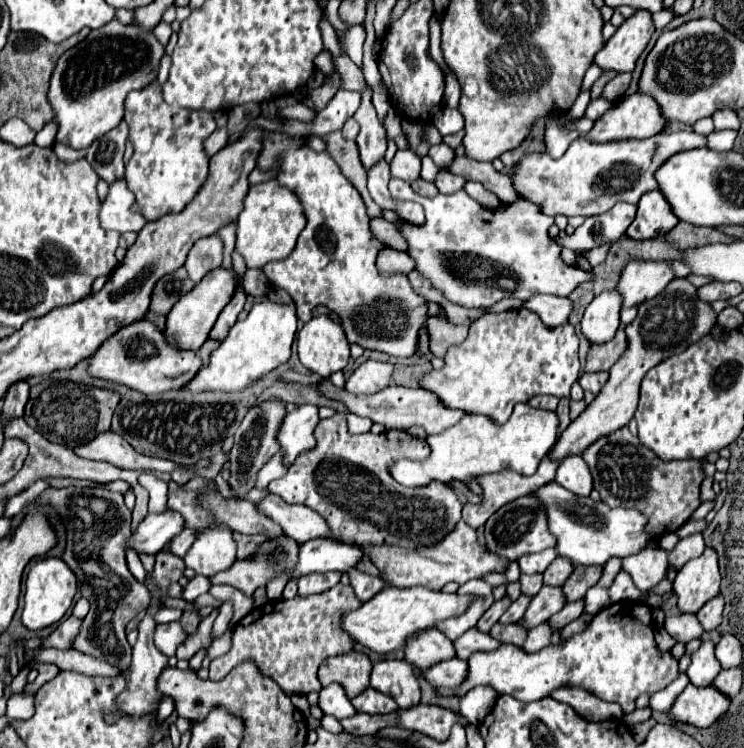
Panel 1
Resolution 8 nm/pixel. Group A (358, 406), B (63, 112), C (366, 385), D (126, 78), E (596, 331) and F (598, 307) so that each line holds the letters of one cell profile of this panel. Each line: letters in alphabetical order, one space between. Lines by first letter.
A
B D
C
E F

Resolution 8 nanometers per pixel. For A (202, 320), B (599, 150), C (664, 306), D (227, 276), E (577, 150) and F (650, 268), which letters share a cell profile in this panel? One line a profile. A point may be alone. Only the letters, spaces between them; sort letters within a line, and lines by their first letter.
A D
B E
C
F

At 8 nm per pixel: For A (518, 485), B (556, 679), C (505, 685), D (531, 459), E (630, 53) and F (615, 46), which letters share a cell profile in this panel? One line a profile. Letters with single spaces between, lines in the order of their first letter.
A
B C
D
E F

